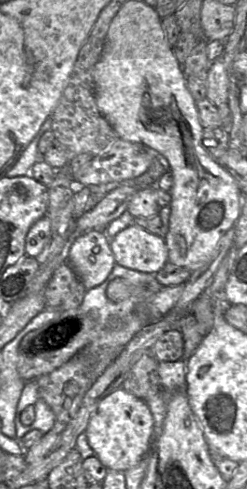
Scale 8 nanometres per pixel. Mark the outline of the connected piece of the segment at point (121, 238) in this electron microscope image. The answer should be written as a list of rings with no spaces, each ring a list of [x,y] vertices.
[[[129,225],[110,240],[115,262],[142,273],[157,274],[168,262],[164,238]]]

